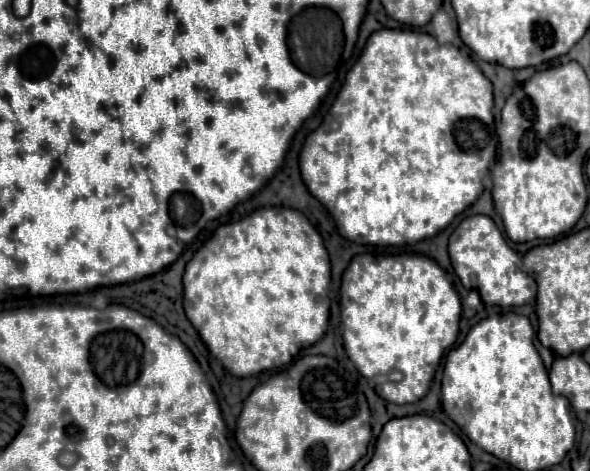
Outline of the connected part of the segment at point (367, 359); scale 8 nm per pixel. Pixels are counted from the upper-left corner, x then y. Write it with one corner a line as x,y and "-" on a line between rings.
363,253
351,259
341,281
341,323
343,331
347,331
343,333
343,345
361,375
379,379
375,389
383,399
391,403
415,403
427,393
443,351
455,343
459,333
461,301
457,305
457,299
445,271
425,255
375,257

